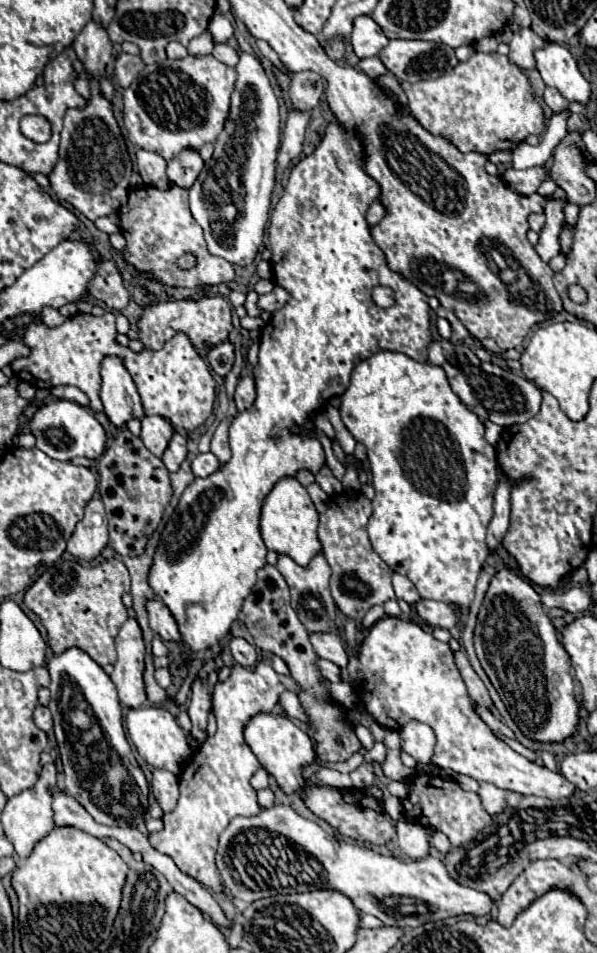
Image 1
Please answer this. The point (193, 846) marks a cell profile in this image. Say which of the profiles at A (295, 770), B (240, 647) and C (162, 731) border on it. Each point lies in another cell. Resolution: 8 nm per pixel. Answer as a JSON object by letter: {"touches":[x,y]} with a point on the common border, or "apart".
{"A":{"touches":[245,740]},"B":{"touches":[246,667]},"C":{"touches":[190,759]}}

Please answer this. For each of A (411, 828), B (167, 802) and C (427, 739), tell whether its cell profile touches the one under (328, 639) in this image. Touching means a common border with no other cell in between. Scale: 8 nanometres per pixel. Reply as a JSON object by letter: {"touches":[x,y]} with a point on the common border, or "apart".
{"A":"apart","B":"apart","C":"apart"}

